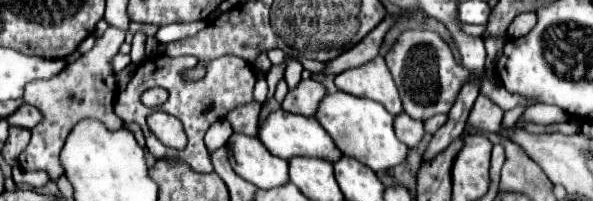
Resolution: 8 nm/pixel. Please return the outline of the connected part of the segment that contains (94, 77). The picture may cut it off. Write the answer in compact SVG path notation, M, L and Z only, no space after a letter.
M108 28L94 44L94 48L86 54L82 54L76 62L70 62L66 64L66 68L56 74L52 80L32 80L26 84L26 90L24 90L24 100L32 106L36 106L42 114L44 114L44 120L32 128L32 140L28 144L28 148L20 154L18 162L20 162L20 168L22 170L48 170L52 180L60 178L64 174L64 168L60 164L60 150L64 146L64 140L66 136L70 134L70 130L76 126L78 120L84 120L84 118L94 118L94 120L100 120L108 130L118 130L122 128L122 120L116 116L114 112L114 98L116 98L116 74L114 74L114 68L112 68L112 58L118 54L122 42L124 42L124 36L126 32L118 30L118 28Z

